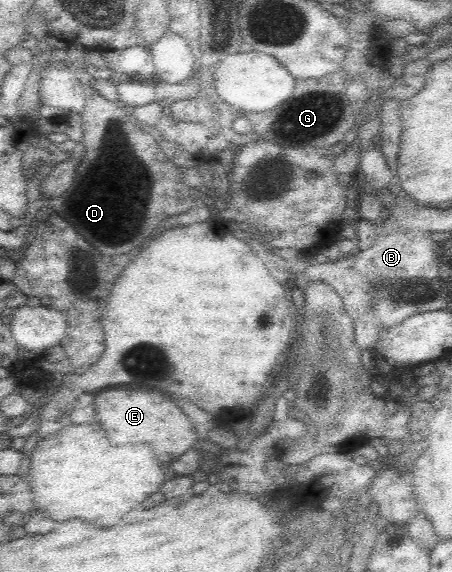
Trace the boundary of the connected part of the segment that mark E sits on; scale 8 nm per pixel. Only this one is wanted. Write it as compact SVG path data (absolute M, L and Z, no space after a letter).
M112 388L104 392L93 393L96 410L96 422L106 430L108 440L114 444L128 442L146 442L154 448L160 462L176 460L180 454L190 450L196 442L196 432L186 418L186 414L172 400L164 398L160 392L144 390L124 390Z

